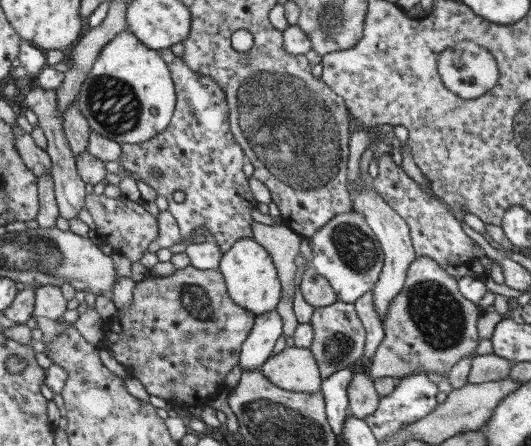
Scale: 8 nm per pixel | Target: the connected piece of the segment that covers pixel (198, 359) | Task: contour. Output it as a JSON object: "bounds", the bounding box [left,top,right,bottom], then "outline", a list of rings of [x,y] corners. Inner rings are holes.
{"bounds":[103,265,256,401],"outline":[[[191,265],[178,269],[169,275],[169,277],[157,277],[147,275],[145,279],[141,282],[135,283],[133,290],[133,304],[129,306],[129,310],[123,310],[123,312],[118,312],[113,317],[108,318],[103,322],[104,330],[104,341],[107,350],[111,350],[113,355],[115,355],[117,361],[124,365],[132,377],[136,377],[144,385],[147,393],[151,396],[162,397],[167,401],[170,399],[175,399],[175,393],[177,393],[177,385],[179,385],[179,357],[181,357],[181,393],[179,393],[179,399],[183,397],[185,401],[191,397],[193,401],[203,401],[203,395],[209,395],[209,393],[215,393],[217,387],[224,383],[227,373],[238,365],[243,342],[247,339],[249,332],[252,331],[252,327],[256,318],[256,315],[252,311],[245,310],[244,307],[237,305],[228,295],[225,283],[223,281],[223,275],[221,275],[219,269],[199,269]]]}

